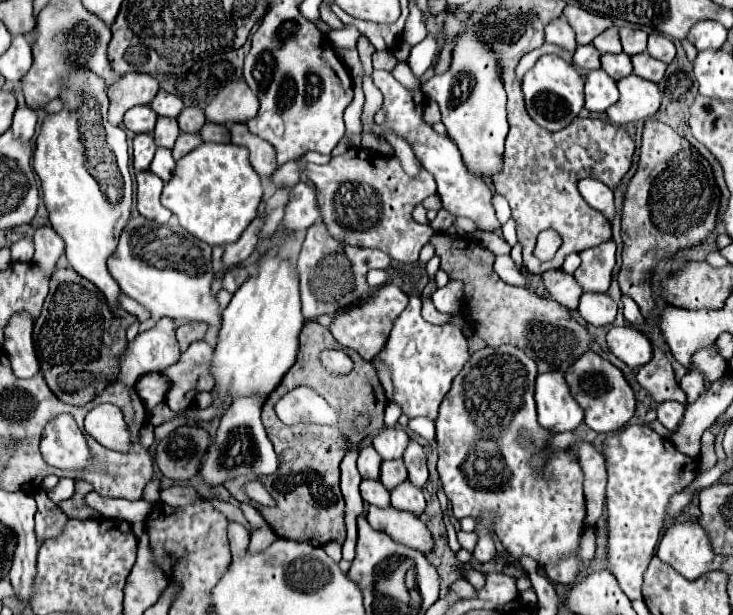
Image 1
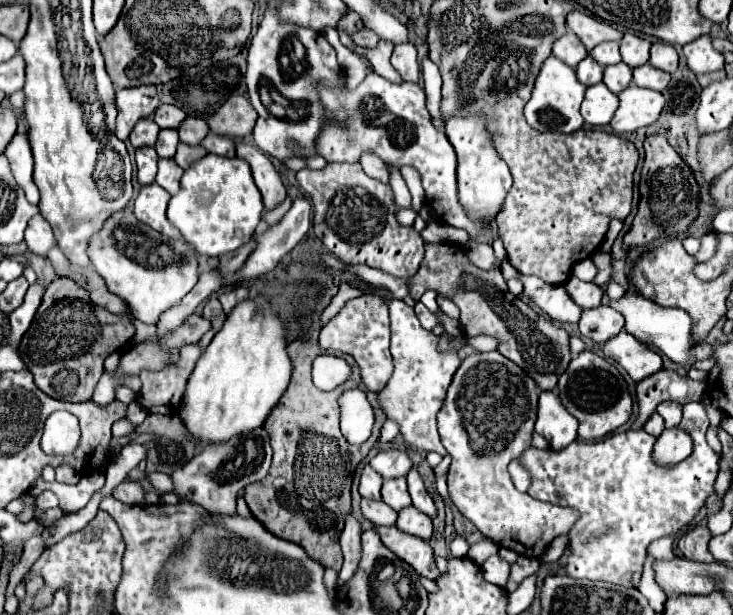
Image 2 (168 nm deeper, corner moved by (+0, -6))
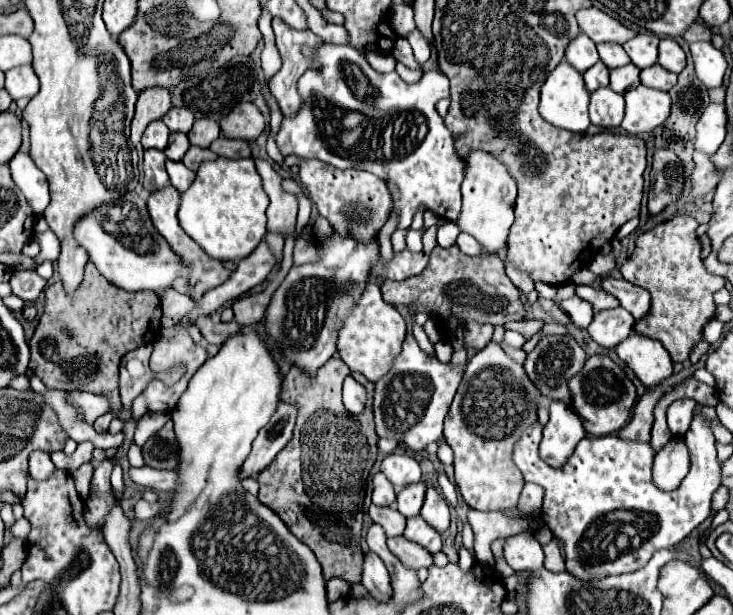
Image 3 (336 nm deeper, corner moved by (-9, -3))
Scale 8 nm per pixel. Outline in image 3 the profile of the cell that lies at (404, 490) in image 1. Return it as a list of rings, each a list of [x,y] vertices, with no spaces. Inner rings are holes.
[[[415,517],[415,519],[407,519],[407,527],[403,537],[407,541],[413,541],[417,545],[421,545],[423,549],[427,549],[431,555],[441,551],[441,535],[433,531],[431,525],[427,525],[423,521],[423,517]]]

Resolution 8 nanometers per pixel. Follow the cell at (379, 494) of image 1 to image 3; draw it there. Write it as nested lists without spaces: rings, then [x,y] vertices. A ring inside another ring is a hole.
[[[369,507],[371,519],[385,529],[387,537],[399,537],[405,531],[405,517],[395,507]]]

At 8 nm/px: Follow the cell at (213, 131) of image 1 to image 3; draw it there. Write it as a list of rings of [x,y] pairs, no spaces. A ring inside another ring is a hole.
[[[219,137],[219,139],[215,139],[215,143],[211,143],[209,149],[211,149],[213,153],[217,153],[219,157],[227,157],[227,159],[251,157],[251,149],[249,149],[247,141],[241,141],[241,139]]]

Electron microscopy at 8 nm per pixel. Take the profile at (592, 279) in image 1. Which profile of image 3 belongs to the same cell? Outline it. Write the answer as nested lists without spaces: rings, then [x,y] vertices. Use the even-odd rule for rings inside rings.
[[[577,285],[575,291],[577,291],[577,295],[579,295],[581,299],[589,301],[595,311],[619,307],[619,299],[615,299],[615,297],[609,295],[609,293],[605,293],[603,289],[591,289],[589,285]]]

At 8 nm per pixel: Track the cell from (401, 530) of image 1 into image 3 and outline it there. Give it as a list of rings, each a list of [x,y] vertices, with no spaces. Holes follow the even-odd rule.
[[[393,537],[387,539],[387,545],[391,553],[407,567],[407,569],[421,569],[421,567],[431,567],[431,555],[423,551],[423,547],[417,547],[417,543],[407,541],[405,537]]]

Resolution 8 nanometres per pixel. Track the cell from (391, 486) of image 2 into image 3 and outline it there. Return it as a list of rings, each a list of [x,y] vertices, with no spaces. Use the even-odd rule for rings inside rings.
[[[415,483],[397,493],[397,509],[405,517],[417,517],[425,499],[425,483]]]

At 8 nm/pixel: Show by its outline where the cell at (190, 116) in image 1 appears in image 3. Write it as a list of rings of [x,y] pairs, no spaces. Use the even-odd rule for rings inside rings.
[[[197,119],[193,123],[193,129],[187,133],[189,135],[189,141],[191,145],[197,145],[197,147],[209,147],[219,135],[221,135],[221,129],[215,121],[211,119]]]

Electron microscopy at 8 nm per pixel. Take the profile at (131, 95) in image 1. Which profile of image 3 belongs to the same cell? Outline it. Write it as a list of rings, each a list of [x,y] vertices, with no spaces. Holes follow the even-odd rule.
[[[151,87],[147,91],[141,91],[135,107],[135,117],[131,121],[131,143],[137,145],[147,125],[151,121],[161,119],[169,109],[171,109],[171,97],[167,89]]]

